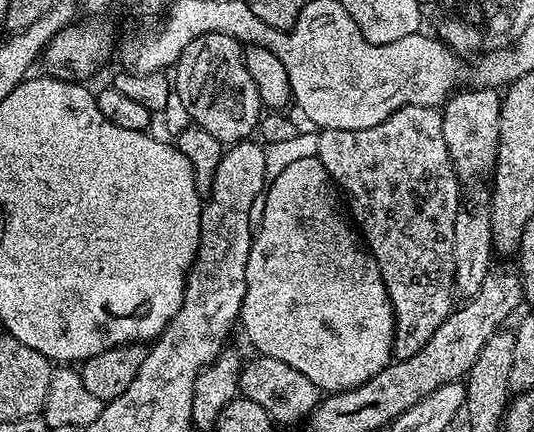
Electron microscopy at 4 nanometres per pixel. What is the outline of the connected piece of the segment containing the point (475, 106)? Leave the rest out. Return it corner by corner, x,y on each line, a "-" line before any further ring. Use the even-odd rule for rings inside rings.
472,87
472,91
456,91
442,108
445,145
449,145
455,171
463,181
490,176
499,153
499,122
503,104
500,92
494,87

